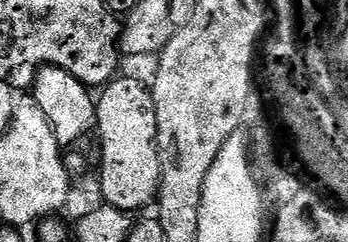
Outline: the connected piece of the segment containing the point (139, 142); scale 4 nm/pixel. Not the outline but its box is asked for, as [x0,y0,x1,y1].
[95,77,162,213]

